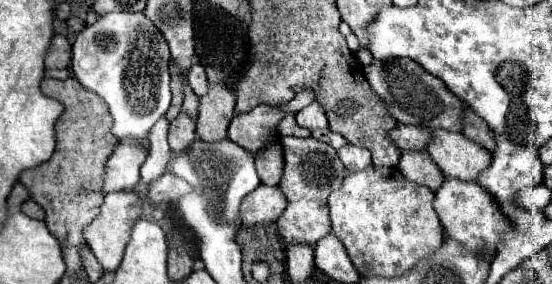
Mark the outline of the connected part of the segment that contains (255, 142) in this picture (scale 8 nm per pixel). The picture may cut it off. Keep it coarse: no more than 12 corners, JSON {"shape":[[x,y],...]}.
{"shape":[[309,90],[281,106],[237,114],[227,138],[253,156],[279,142],[277,124],[313,102]]}

